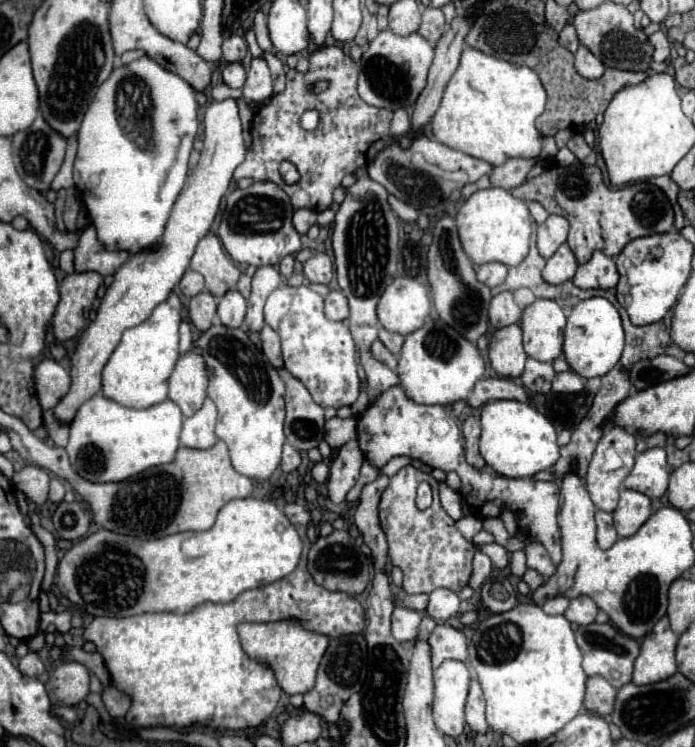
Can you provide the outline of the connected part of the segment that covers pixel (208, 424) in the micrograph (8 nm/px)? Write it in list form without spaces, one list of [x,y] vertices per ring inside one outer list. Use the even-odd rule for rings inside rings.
[[[205,399],[203,407],[189,419],[183,421],[181,443],[193,449],[209,449],[217,443],[215,435],[215,421],[217,421],[217,407],[211,399]]]

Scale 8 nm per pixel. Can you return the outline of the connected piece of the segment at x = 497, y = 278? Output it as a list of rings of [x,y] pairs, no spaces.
[[[485,263],[477,267],[477,279],[489,287],[501,285],[507,277],[507,267],[503,263]]]

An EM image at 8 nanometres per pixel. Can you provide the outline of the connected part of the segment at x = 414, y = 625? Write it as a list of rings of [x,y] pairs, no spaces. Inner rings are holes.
[[[397,605],[395,611],[393,611],[393,619],[391,619],[391,631],[393,631],[393,637],[401,643],[407,643],[407,641],[413,641],[417,637],[417,631],[419,631],[419,623],[421,623],[423,615],[413,611],[413,609],[407,609],[403,605]]]

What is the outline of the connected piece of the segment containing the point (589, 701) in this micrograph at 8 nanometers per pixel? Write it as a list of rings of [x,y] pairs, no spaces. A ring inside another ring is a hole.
[[[589,677],[587,679],[587,693],[585,693],[585,709],[593,711],[601,717],[611,715],[615,703],[617,689],[605,677]]]

